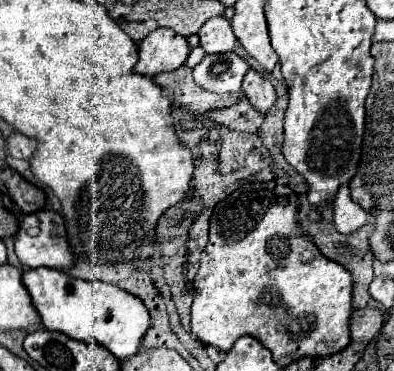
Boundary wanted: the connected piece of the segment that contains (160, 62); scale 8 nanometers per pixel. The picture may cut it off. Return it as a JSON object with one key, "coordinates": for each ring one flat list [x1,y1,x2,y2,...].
{"coordinates":[[162,27,140,41,140,59,134,65,134,71,146,77,154,77,162,71,174,71,186,61,188,53,188,41,176,31]]}

